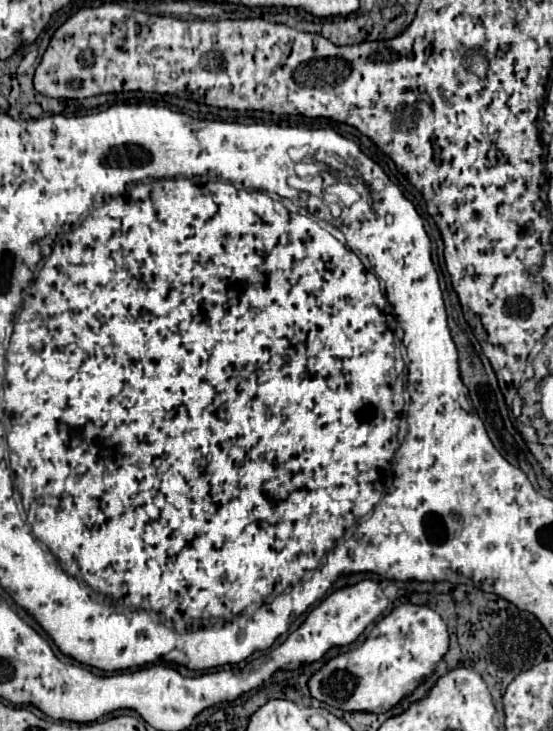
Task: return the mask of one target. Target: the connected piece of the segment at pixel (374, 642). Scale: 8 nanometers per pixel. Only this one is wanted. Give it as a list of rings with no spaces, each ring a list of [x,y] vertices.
[[[404,603],[388,617],[380,619],[362,645],[350,649],[348,653],[340,653],[314,673],[308,687],[312,697],[326,705],[342,711],[380,715],[396,707],[404,697],[412,695],[412,691],[434,673],[448,647],[450,635],[442,617],[426,605]]]

